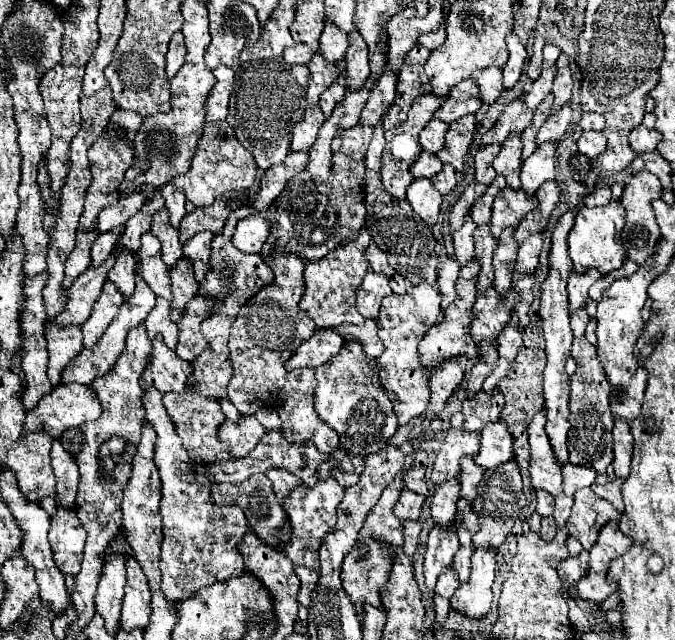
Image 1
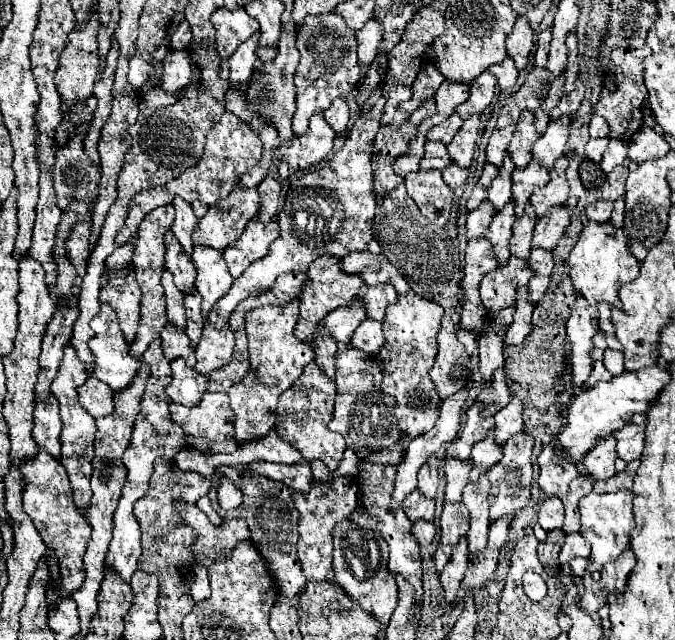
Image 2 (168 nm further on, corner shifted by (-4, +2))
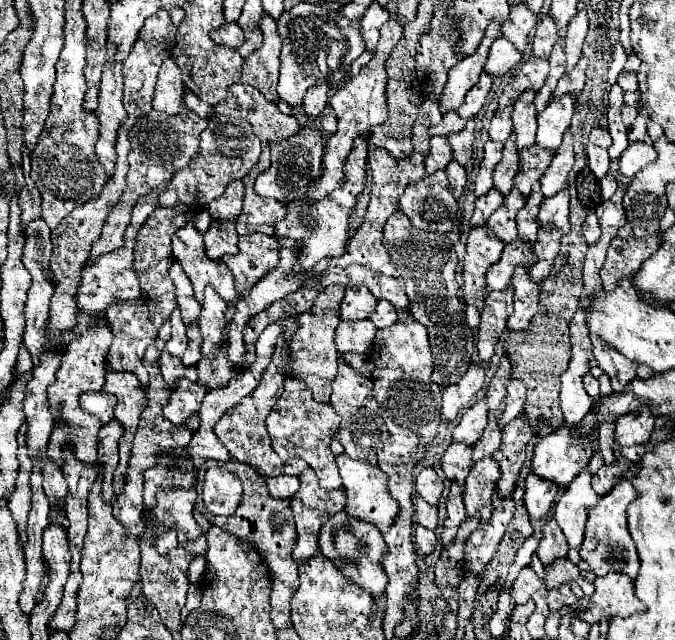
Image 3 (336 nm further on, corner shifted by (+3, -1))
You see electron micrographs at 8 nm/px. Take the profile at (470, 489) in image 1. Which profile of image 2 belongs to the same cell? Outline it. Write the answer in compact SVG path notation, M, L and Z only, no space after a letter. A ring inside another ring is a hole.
M489 429L487 431L487 437L473 447L473 453L471 453L471 459L473 459L471 481L477 481L481 473L485 473L489 467L493 467L493 463L497 463L501 459L501 455L503 455L503 451L495 443L493 429Z

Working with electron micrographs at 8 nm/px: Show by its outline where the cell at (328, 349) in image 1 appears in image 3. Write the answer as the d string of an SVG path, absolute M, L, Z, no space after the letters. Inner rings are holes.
M348 286L340 304L342 322L360 322L366 320L376 306L376 298L366 286Z

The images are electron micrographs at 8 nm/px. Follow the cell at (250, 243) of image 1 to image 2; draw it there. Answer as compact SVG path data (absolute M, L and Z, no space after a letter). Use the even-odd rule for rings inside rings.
M259 219L249 221L241 239L223 251L223 259L229 267L233 279L241 277L243 271L257 259L269 253L269 245L279 237L279 225L275 221L261 223Z

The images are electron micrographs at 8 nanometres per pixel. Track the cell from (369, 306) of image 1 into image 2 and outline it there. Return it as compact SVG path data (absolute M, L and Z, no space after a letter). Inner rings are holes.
M389 285L381 287L367 287L363 293L365 307L367 307L367 317L375 321L383 321L385 317L385 307L397 301L397 291Z

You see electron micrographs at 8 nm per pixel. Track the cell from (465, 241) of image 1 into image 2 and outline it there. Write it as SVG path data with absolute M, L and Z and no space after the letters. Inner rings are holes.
M483 201L477 209L469 211L469 217L467 217L467 239L485 235L485 231L489 229L489 223L491 223L495 213L497 211L495 211L495 207L489 201Z

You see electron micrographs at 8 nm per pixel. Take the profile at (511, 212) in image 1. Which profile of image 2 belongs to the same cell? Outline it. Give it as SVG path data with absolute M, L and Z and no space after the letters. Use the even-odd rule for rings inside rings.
M531 161L525 169L513 171L513 199L515 199L515 215L521 215L525 203L529 201L535 187L541 187L549 181L549 169L539 161Z

